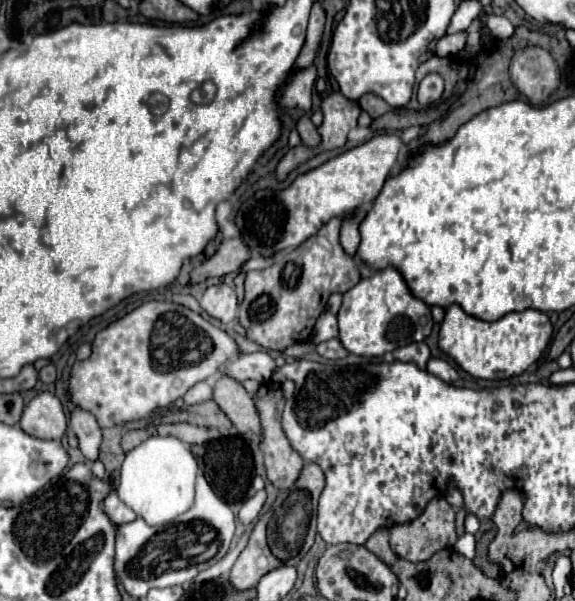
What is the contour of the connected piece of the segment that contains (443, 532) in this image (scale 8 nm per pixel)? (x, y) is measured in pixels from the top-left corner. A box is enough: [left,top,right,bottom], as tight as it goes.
[390,498,458,562]

